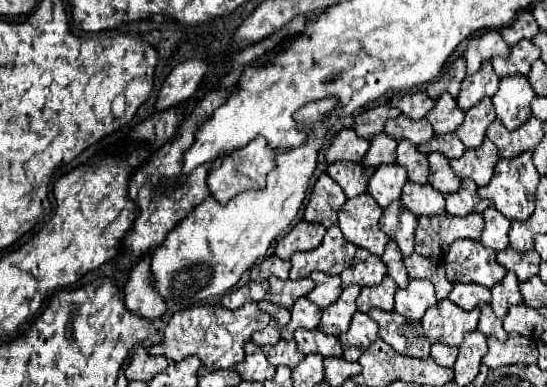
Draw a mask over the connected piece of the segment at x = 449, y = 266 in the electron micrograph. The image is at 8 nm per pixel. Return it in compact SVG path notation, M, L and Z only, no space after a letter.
M456 241L446 255L446 277L452 283L478 283L492 287L506 275L506 269L496 261L496 253L480 241Z

